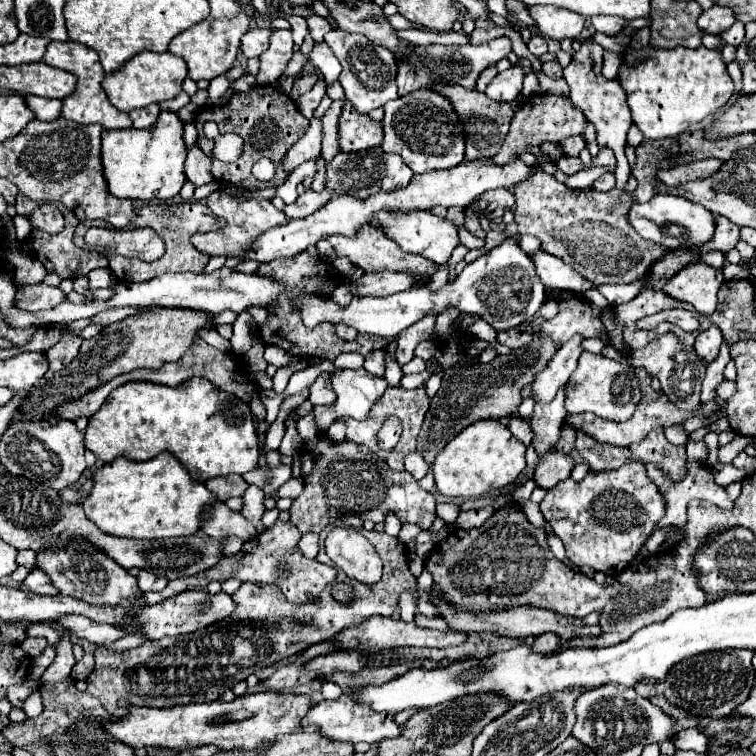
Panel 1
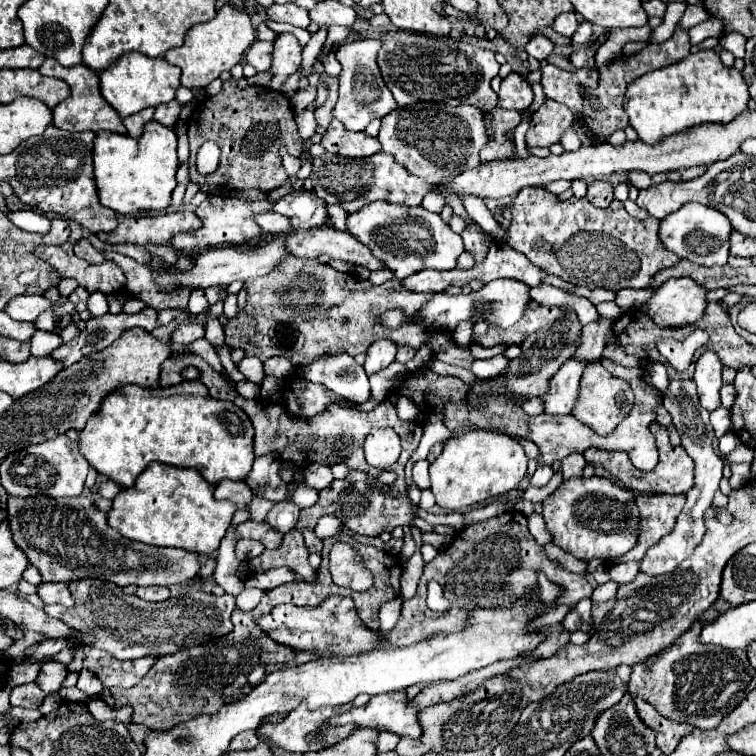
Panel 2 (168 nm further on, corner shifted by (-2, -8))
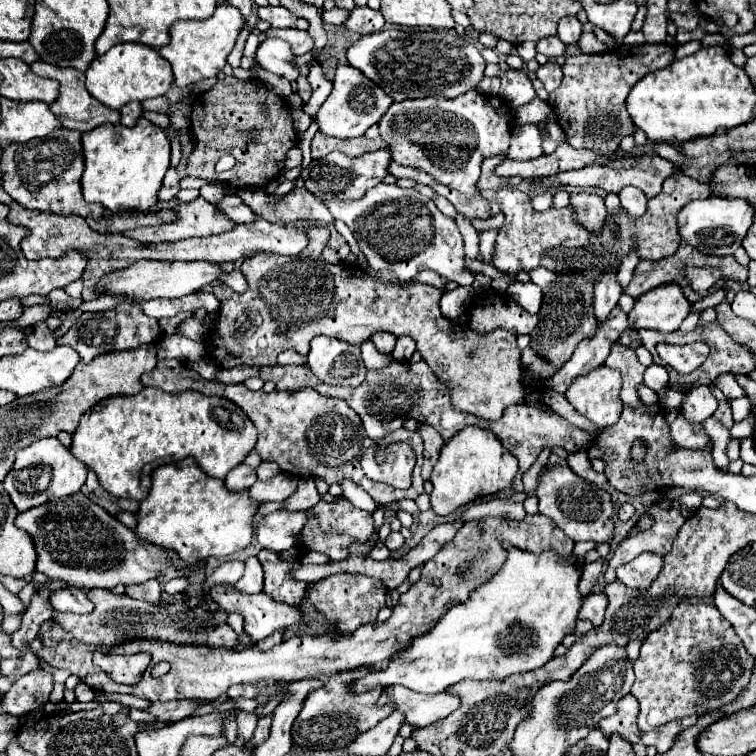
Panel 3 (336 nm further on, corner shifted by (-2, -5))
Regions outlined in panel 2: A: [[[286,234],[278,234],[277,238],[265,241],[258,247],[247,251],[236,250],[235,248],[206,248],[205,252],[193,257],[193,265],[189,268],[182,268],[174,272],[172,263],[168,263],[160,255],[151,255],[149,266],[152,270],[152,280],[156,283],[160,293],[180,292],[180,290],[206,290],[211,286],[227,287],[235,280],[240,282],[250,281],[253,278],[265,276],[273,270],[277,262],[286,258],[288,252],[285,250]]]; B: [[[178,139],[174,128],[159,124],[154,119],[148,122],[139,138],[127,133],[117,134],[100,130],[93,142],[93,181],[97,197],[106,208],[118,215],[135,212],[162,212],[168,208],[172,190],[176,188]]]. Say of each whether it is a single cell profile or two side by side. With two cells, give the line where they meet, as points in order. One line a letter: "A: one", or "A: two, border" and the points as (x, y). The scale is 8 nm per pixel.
A: one
B: one

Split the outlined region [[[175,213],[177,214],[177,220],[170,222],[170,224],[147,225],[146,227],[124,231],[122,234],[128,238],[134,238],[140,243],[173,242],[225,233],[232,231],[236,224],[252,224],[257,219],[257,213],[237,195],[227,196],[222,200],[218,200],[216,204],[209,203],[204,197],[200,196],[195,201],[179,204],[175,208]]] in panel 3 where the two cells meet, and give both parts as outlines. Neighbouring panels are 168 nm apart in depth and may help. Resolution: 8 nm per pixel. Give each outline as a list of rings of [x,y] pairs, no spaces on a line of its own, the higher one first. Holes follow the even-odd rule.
[[[237,195],[218,200],[216,206],[236,224],[252,224],[257,219],[257,213]]]
[[[200,196],[195,201],[181,203],[175,208],[177,220],[170,224],[140,227],[122,234],[140,243],[161,243],[181,241],[198,237],[209,237],[232,231],[236,222],[224,215],[216,204]]]

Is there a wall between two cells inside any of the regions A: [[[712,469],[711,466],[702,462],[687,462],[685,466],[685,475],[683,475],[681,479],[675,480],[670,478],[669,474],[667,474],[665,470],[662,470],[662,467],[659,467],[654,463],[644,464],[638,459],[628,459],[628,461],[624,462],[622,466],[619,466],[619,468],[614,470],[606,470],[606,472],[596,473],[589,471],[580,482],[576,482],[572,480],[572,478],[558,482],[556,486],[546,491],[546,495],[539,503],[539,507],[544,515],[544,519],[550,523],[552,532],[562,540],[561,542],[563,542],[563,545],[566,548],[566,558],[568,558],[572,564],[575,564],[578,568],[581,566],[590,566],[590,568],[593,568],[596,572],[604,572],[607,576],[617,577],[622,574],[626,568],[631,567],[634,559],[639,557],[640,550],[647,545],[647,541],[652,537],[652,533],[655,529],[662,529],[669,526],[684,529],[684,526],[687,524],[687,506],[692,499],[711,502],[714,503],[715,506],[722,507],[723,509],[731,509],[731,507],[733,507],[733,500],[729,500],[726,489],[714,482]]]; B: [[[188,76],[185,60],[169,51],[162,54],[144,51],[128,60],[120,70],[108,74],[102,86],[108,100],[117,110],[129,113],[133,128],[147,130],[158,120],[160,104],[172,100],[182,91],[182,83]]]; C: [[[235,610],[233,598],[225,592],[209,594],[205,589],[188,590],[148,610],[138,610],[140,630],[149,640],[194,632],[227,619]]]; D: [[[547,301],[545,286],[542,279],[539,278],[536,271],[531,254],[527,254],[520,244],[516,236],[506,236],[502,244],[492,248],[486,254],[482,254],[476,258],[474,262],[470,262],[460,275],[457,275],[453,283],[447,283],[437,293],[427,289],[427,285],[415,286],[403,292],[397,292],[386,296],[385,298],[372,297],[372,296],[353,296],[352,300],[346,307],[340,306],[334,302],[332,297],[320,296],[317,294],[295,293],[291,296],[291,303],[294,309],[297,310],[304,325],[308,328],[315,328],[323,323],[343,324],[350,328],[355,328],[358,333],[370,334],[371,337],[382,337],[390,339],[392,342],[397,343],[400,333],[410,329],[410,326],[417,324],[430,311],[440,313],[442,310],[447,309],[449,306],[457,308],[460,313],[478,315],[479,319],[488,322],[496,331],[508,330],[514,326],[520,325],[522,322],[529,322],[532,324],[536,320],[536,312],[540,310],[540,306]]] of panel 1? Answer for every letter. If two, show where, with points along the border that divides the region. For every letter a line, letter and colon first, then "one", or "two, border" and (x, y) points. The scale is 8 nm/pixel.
A: two, border (645, 464), (646, 474), (665, 500), (665, 511), (655, 528)
B: two, border (159, 105), (153, 103), (141, 108), (132, 109), (129, 113)
C: one
D: one

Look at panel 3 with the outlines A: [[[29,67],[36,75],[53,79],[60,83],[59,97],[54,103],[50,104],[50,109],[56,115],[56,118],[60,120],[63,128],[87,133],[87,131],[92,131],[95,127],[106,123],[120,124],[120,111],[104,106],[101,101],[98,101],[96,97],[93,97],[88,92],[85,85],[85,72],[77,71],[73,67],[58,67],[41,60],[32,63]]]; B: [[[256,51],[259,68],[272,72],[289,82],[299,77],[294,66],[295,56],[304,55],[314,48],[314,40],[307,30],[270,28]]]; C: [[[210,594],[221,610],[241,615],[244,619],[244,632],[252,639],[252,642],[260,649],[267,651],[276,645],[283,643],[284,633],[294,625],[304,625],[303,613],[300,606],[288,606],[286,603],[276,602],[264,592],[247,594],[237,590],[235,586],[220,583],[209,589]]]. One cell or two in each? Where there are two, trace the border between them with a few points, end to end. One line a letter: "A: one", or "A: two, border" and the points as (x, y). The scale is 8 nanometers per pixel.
A: one
B: two, border (266, 36), (275, 36), (285, 40), (294, 56)
C: two, border (284, 631), (281, 628), (265, 638), (254, 642)

